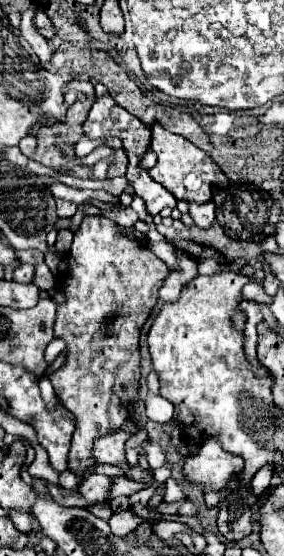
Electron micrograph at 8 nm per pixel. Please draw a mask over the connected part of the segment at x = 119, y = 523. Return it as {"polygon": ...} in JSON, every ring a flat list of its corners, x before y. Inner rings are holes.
{"polygon":[[121,511,121,513,115,513,115,515,111,517,111,529,113,529,115,535,125,537,127,533,135,531,143,521,145,521,145,519,139,517,137,513,133,513,133,511]]}

